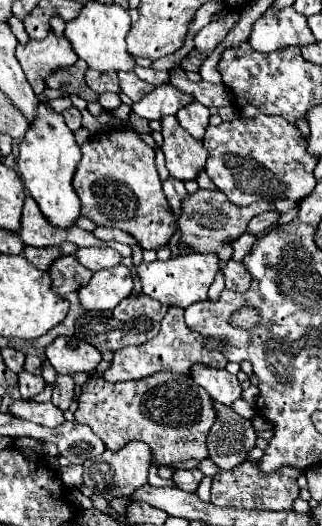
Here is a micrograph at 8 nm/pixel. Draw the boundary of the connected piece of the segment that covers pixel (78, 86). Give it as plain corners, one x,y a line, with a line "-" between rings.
79,59
75,65
71,67
61,67
57,71
53,71
49,77
45,77
45,85
51,89
61,89
67,95
79,95
81,99
89,101
97,101
97,93
93,89
87,87
85,83
85,71
87,65

